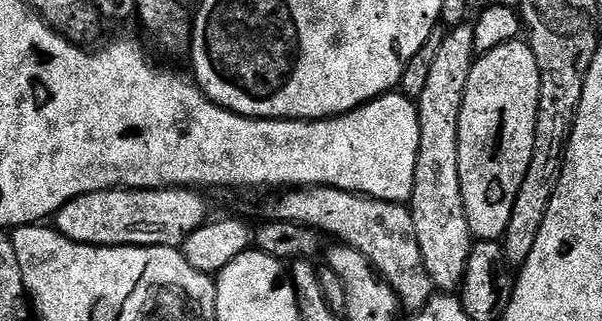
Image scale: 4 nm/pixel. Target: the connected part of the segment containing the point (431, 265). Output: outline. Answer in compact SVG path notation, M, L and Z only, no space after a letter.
M469 22L460 23L438 39L436 58L424 93L416 101L420 145L416 157L416 177L408 206L412 213L412 225L416 229L416 241L420 241L420 253L424 257L424 269L432 277L439 292L454 293L461 288L462 278L468 269L470 248L476 240L470 234L468 217L464 209L464 197L460 189L460 145L458 126L460 109L464 103L464 89L474 68L474 29Z

